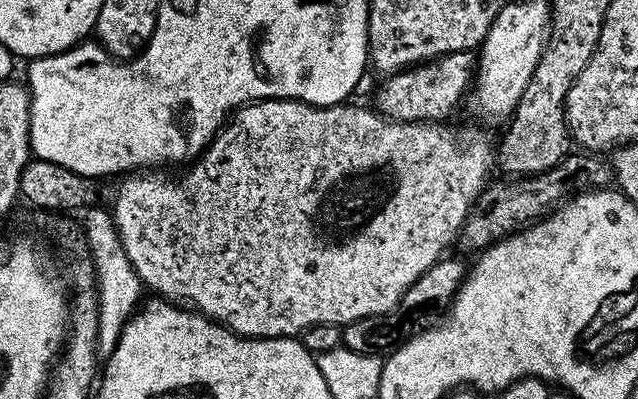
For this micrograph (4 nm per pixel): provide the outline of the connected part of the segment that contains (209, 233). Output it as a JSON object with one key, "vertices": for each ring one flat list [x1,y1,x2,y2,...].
{"vertices":[[291,98,250,102,229,117,207,150,185,169,189,170,181,178,163,178,160,172,132,172,121,177,110,211,122,248,143,285,156,293,153,295,170,302,188,304,192,301,191,305,204,317,244,338,294,338,318,324,343,328,354,320,386,314,395,308,406,288,440,261,444,246,457,241,462,224,489,181,488,169,494,166,494,146,480,134,460,137,444,126,448,124,394,122,375,109,348,105,352,104,312,106,309,102,293,102]]}

